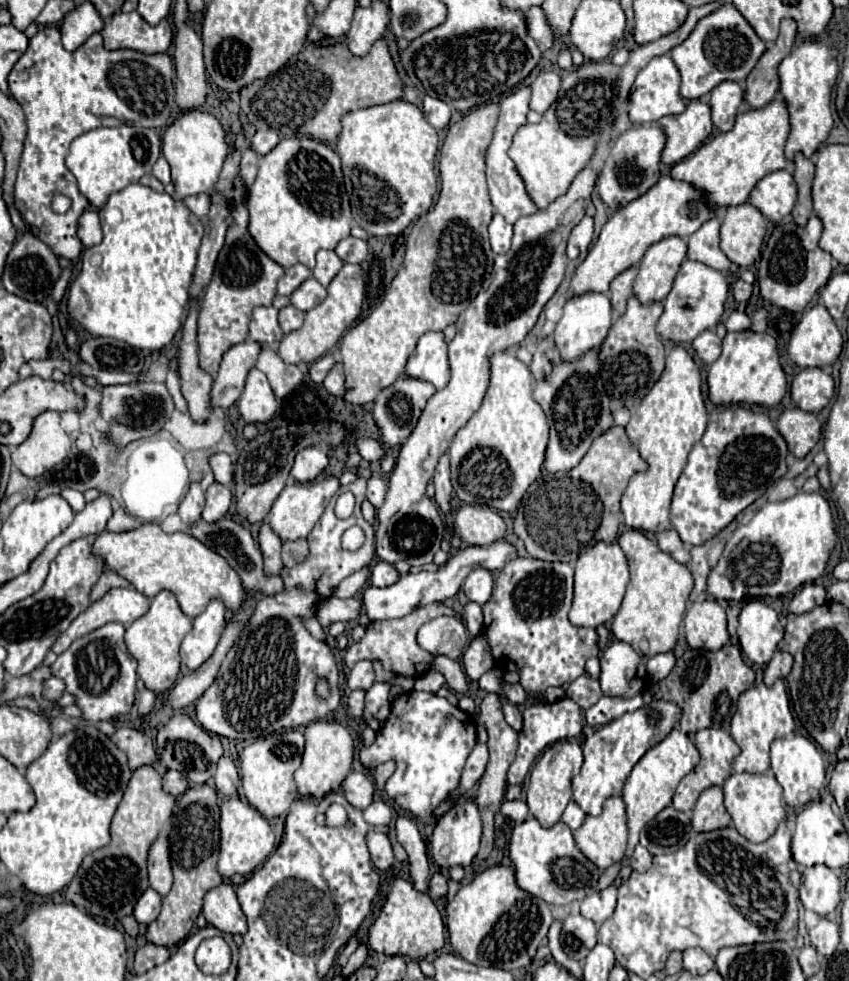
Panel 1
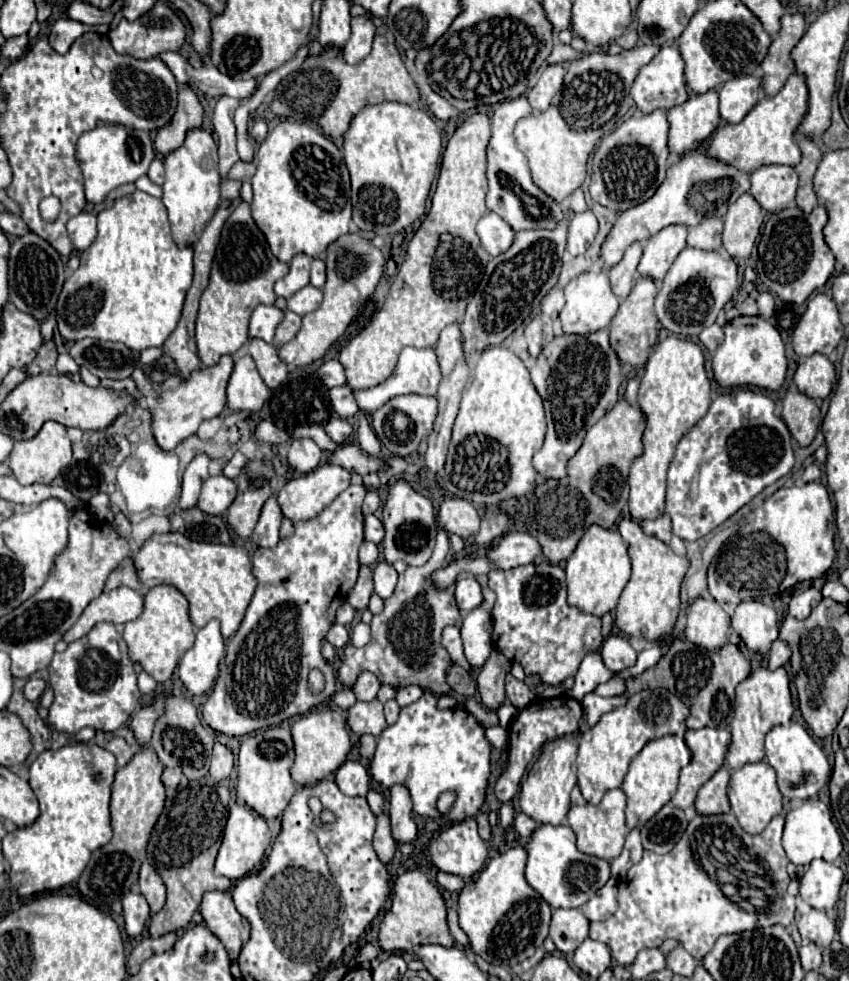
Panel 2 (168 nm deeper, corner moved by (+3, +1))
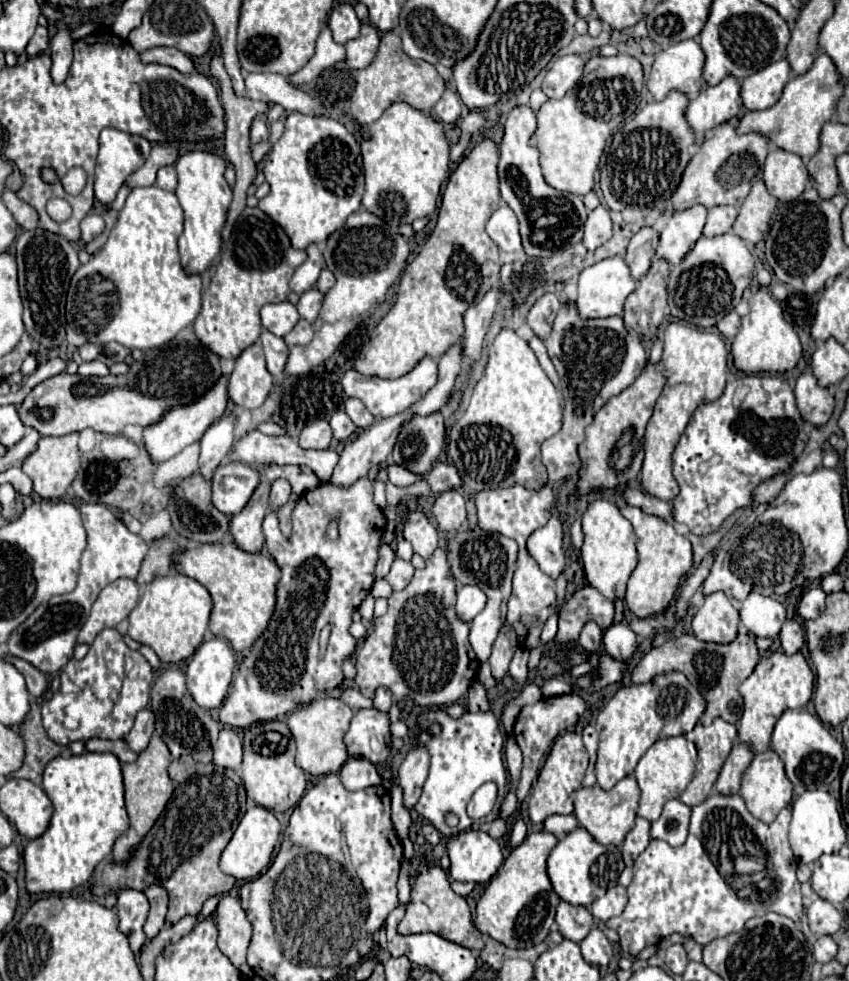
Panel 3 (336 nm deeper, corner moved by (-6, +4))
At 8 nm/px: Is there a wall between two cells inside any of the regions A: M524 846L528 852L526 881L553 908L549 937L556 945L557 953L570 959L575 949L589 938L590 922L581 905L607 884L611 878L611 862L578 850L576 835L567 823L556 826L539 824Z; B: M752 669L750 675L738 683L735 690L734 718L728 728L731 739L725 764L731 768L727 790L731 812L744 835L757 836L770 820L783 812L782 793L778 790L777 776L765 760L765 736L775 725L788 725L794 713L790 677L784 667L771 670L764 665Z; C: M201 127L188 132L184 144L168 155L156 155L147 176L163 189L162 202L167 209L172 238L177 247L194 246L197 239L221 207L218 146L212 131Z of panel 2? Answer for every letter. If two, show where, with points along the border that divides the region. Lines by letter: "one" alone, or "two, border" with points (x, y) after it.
A: two, border (580, 908), (558, 907), (553, 910)
B: two, border (764, 760), (748, 762), (740, 768), (731, 770)
C: two, border (162, 157), (164, 167), (162, 186)

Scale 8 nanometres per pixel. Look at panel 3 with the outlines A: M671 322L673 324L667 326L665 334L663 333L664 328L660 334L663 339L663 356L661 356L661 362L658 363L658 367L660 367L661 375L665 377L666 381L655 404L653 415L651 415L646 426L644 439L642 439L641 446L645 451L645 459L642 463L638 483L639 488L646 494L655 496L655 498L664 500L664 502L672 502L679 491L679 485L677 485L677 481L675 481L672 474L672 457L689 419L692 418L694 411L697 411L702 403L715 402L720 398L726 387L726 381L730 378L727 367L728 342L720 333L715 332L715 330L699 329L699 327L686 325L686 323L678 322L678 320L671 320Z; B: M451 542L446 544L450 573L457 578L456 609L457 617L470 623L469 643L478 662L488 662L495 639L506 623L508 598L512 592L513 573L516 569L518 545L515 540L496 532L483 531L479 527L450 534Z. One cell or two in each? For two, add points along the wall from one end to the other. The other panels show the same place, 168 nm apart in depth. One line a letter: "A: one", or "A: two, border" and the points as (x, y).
A: one
B: two, border (457, 585), (474, 584), (485, 594), (485, 605), (470, 623)

